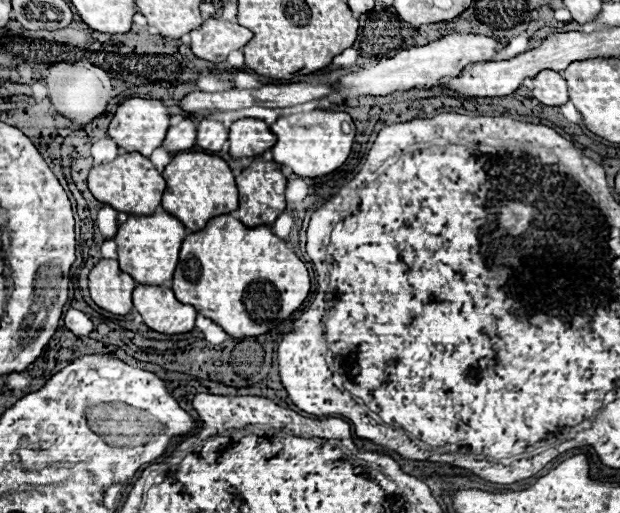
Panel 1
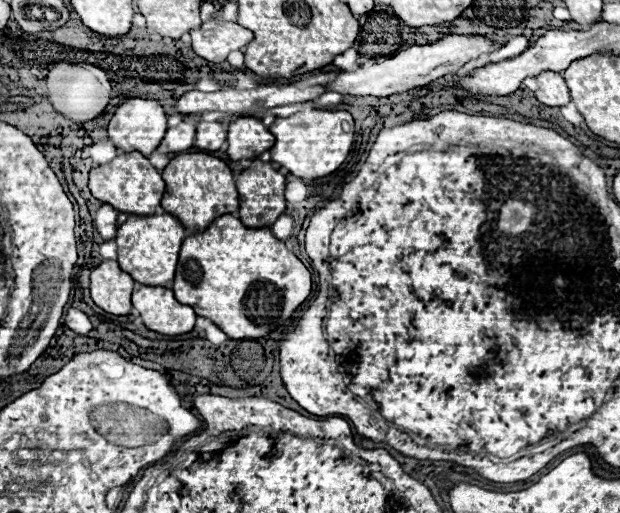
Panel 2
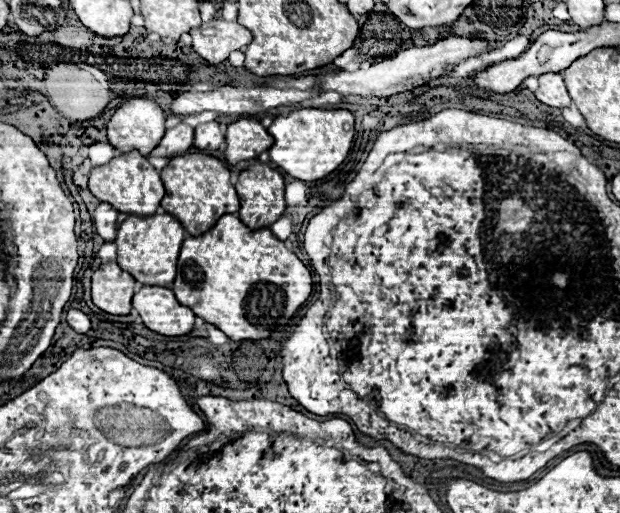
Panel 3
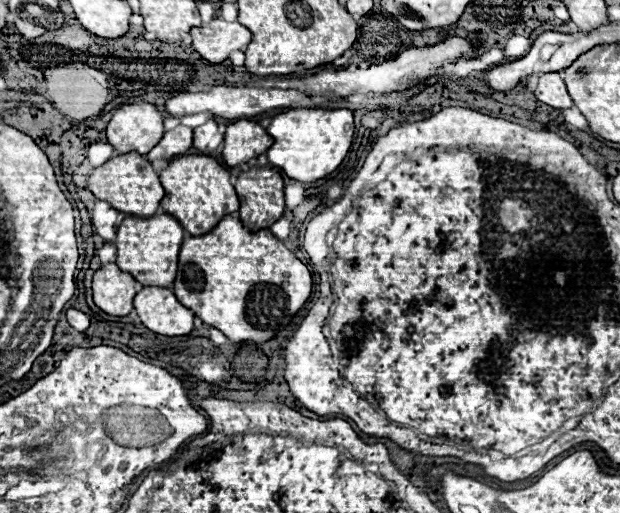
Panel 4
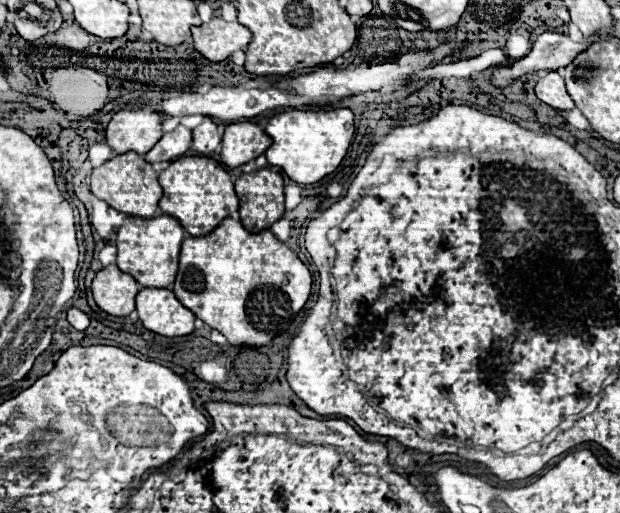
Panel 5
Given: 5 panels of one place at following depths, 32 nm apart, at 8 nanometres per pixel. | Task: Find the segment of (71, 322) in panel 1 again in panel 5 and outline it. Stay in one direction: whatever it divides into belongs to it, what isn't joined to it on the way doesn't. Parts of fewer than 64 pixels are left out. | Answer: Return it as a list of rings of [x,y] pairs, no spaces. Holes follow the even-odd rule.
[[[70,308],[68,310],[68,322],[76,328],[76,330],[86,330],[88,328],[88,324],[90,324],[90,320],[88,320],[88,314],[84,314],[82,310],[78,310],[78,308]]]

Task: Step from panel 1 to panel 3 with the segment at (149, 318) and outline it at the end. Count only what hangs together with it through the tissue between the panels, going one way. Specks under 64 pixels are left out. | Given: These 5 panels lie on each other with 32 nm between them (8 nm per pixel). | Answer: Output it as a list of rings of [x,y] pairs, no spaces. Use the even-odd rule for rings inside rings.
[[[142,286],[132,300],[142,322],[152,332],[164,336],[182,336],[194,328],[194,312],[182,306],[170,288]]]

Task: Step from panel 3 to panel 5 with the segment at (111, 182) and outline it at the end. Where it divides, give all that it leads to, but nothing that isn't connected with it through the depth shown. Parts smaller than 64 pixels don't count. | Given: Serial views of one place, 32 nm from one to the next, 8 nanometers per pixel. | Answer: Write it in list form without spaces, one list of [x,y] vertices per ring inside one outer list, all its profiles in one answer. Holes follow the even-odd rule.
[[[126,152],[122,156],[116,156],[102,166],[94,168],[90,188],[96,198],[108,202],[114,210],[124,212],[128,216],[142,216],[152,218],[158,210],[158,202],[162,198],[162,188],[158,184],[158,174],[152,170],[152,166],[138,154]]]

